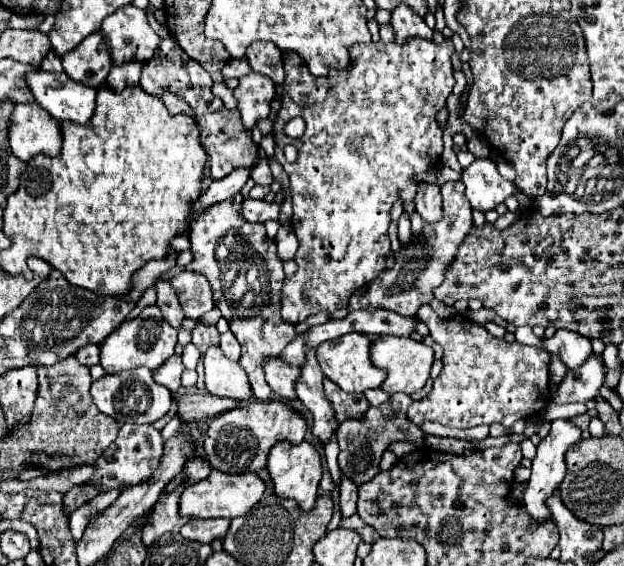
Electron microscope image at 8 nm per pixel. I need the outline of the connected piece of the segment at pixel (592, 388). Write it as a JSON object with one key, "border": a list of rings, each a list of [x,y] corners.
{"border":[[[590,355],[586,363],[574,371],[568,371],[566,379],[560,383],[558,391],[554,393],[554,403],[588,403],[598,397],[600,387],[604,383],[604,361],[602,357]]]}

